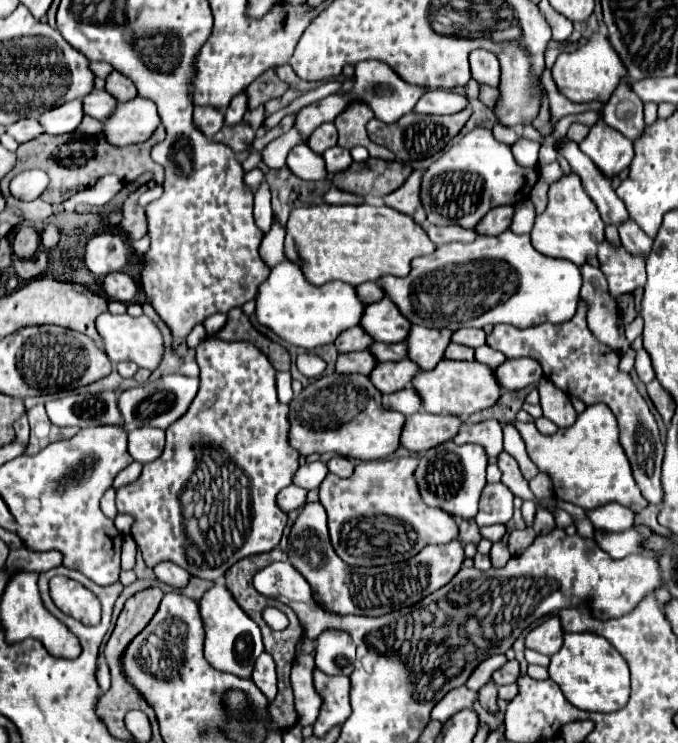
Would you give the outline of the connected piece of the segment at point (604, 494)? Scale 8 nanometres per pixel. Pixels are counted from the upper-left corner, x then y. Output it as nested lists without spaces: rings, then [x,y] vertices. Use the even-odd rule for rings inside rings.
[[[594,404],[578,414],[576,422],[568,428],[560,428],[554,436],[540,436],[532,422],[524,424],[512,420],[520,432],[530,460],[538,466],[540,472],[546,472],[554,484],[554,496],[562,502],[572,502],[586,510],[600,508],[608,502],[618,502],[632,512],[642,512],[648,502],[640,494],[628,458],[618,440],[616,418],[608,406]]]

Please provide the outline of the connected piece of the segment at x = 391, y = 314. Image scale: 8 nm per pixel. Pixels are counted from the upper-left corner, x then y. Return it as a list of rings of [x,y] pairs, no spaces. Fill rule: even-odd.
[[[382,298],[380,302],[368,304],[360,324],[376,342],[386,342],[386,344],[396,344],[406,340],[406,334],[410,332],[412,326],[402,316],[398,306],[390,302],[390,298]]]

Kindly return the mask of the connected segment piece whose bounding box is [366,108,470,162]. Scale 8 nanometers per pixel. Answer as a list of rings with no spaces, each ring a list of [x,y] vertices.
[[[466,108],[458,114],[452,114],[452,116],[426,116],[426,114],[412,112],[412,114],[402,116],[396,124],[390,124],[390,126],[386,126],[378,120],[370,120],[366,124],[366,130],[368,130],[368,136],[376,144],[392,150],[398,160],[416,162],[416,160],[424,160],[424,158],[436,154],[438,150],[442,150],[462,130],[462,126],[468,122],[468,118],[470,118],[470,108]]]

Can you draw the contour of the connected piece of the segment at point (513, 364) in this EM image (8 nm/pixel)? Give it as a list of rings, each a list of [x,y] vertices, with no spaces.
[[[532,358],[508,360],[496,368],[496,378],[504,390],[522,390],[526,386],[536,386],[542,376],[542,366]]]

